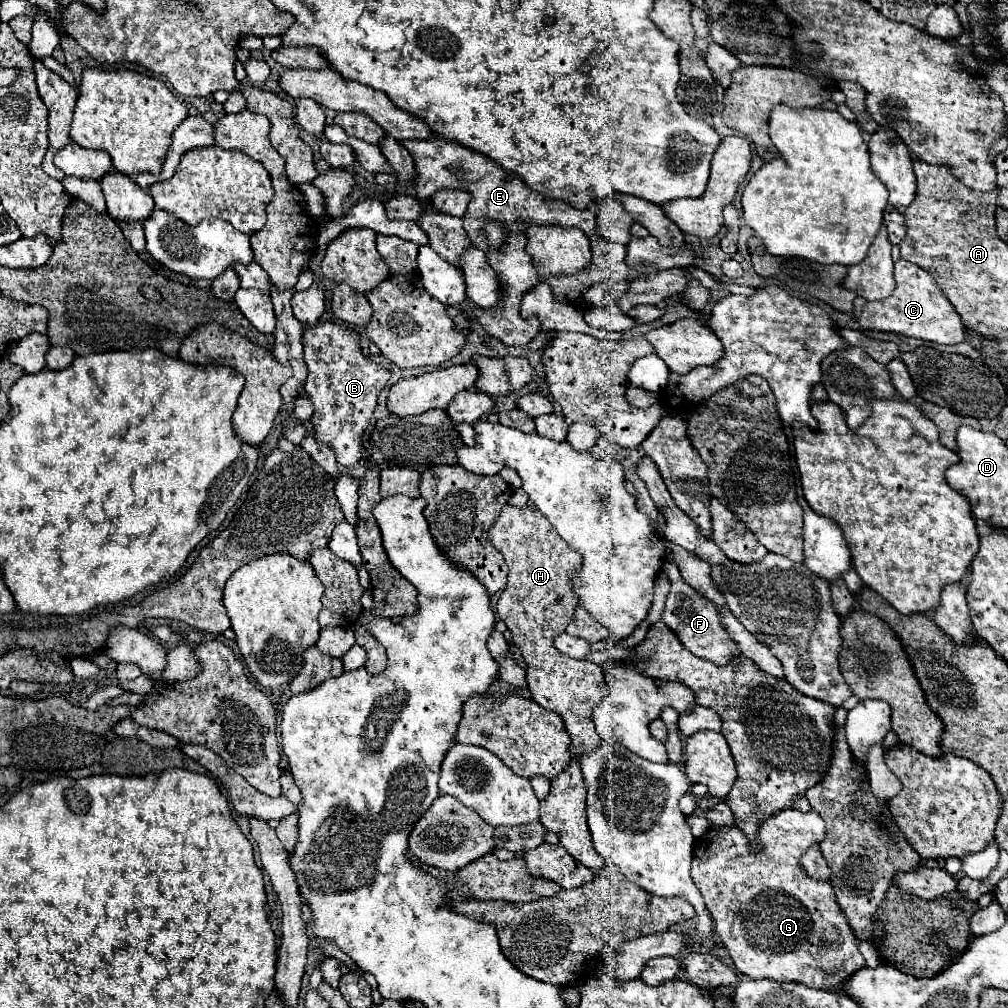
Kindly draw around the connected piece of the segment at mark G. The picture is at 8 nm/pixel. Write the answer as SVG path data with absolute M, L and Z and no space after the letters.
M788 809L760 825L762 851L752 853L748 849L746 835L730 827L710 827L694 845L692 871L694 883L702 891L704 903L716 921L716 931L730 951L734 967L750 979L774 979L778 983L802 983L822 991L842 991L846 979L864 967L864 957L856 947L856 937L836 903L832 885L826 881L812 879L800 869L800 857L812 843L824 839L824 821L818 811L796 811Z

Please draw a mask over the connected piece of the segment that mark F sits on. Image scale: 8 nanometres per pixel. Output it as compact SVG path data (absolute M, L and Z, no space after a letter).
M665 560L662 572L669 578L671 587L668 597L666 597L666 607L662 611L660 621L674 631L674 635L680 639L680 643L696 657L706 659L714 665L724 665L730 663L734 659L734 655L740 653L738 645L730 639L730 635L726 633L724 625L722 625L722 615L718 611L718 607L706 599L702 593L694 591L687 583L684 582L679 569L674 561Z

